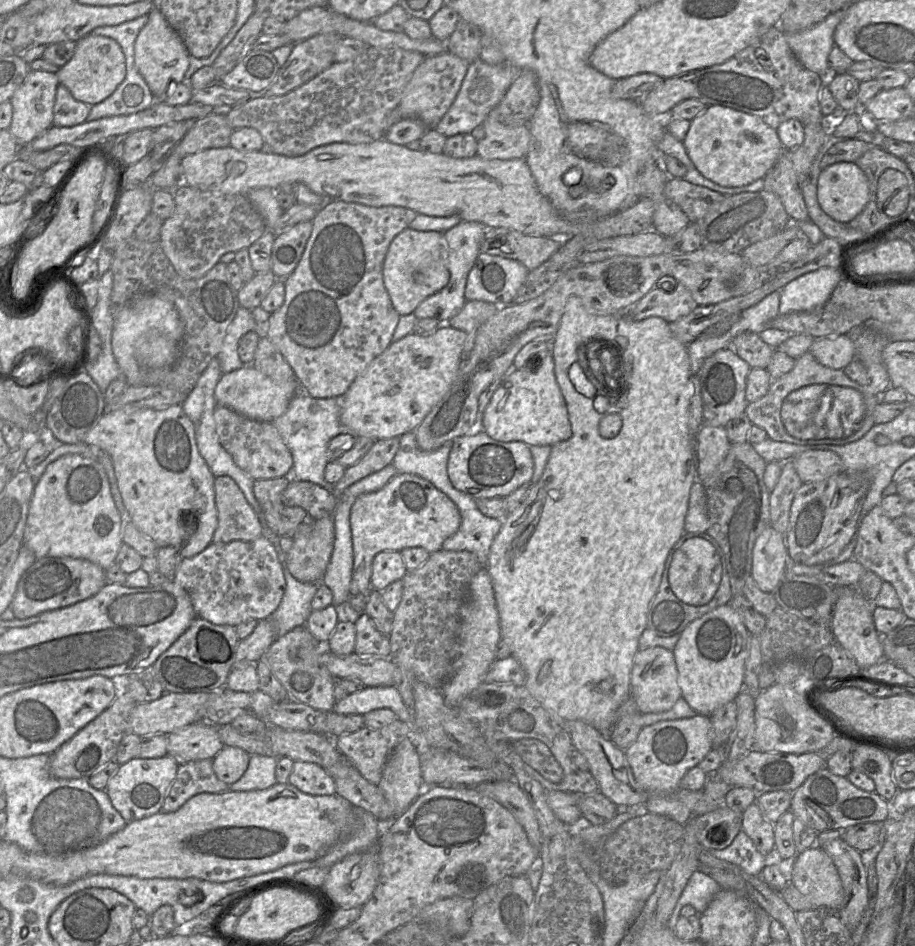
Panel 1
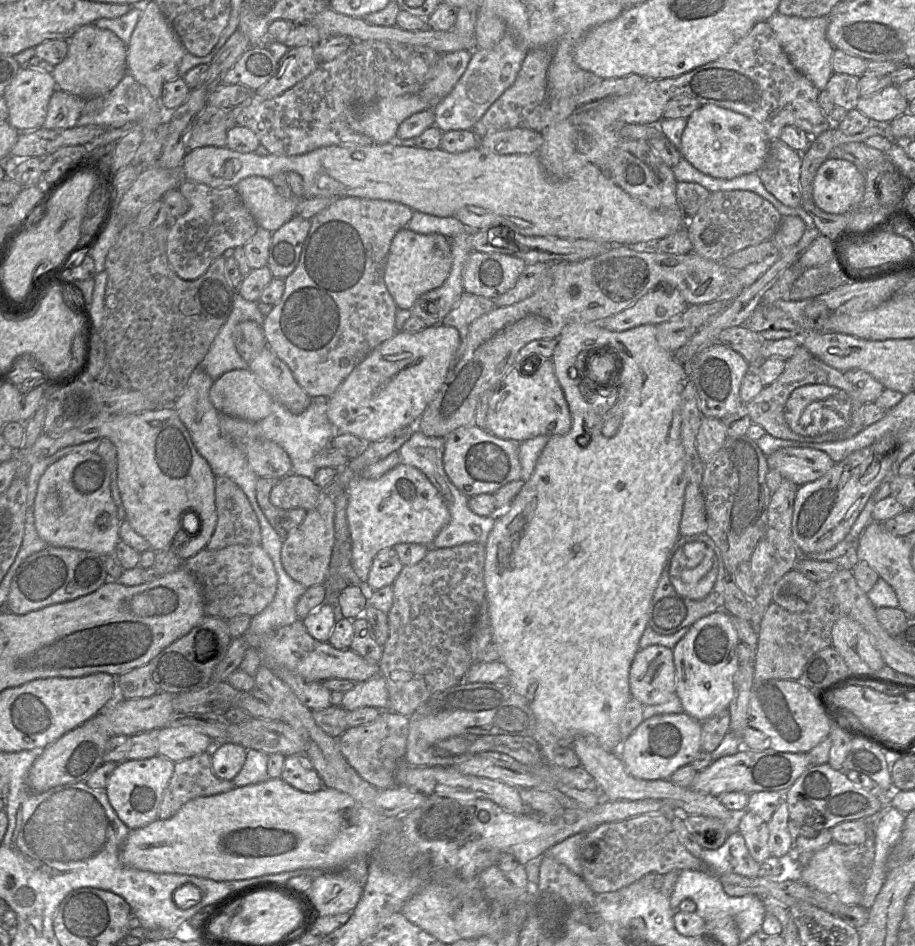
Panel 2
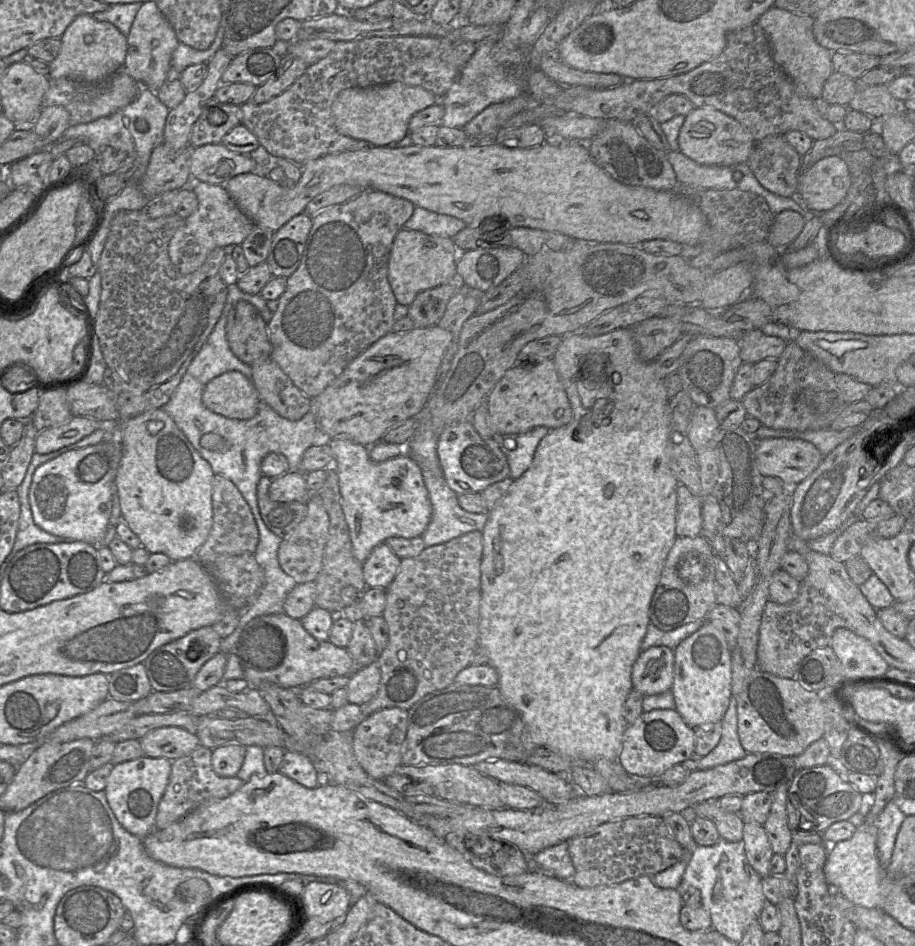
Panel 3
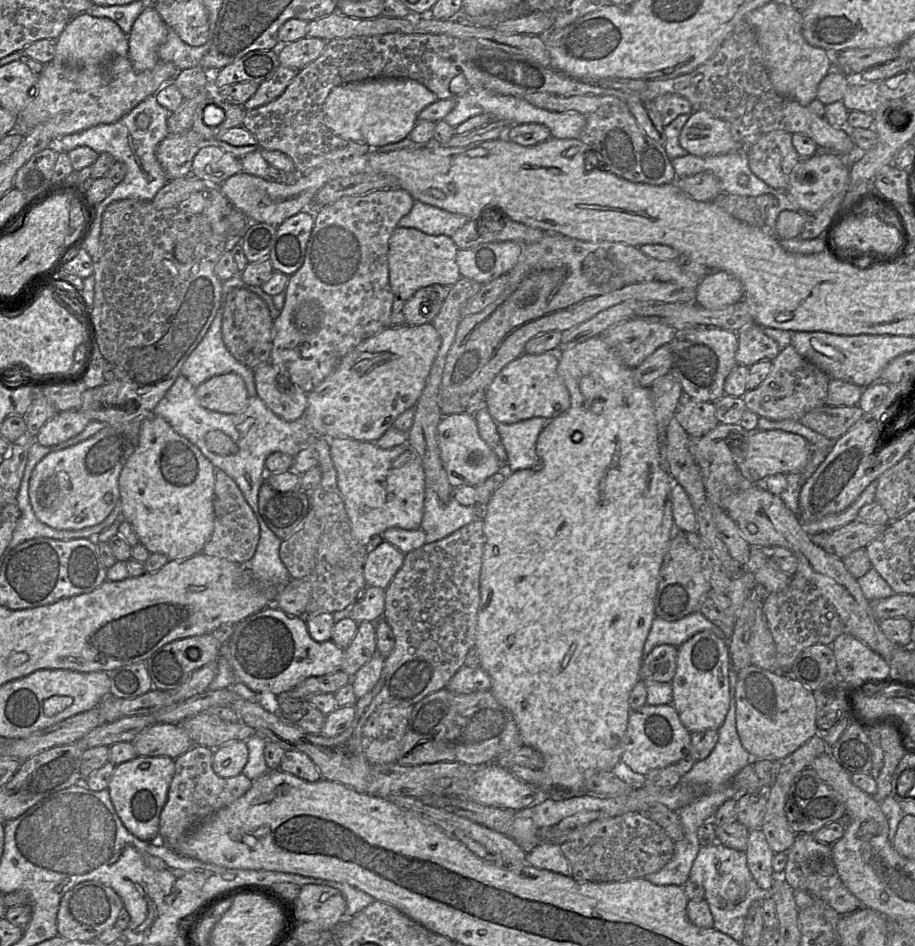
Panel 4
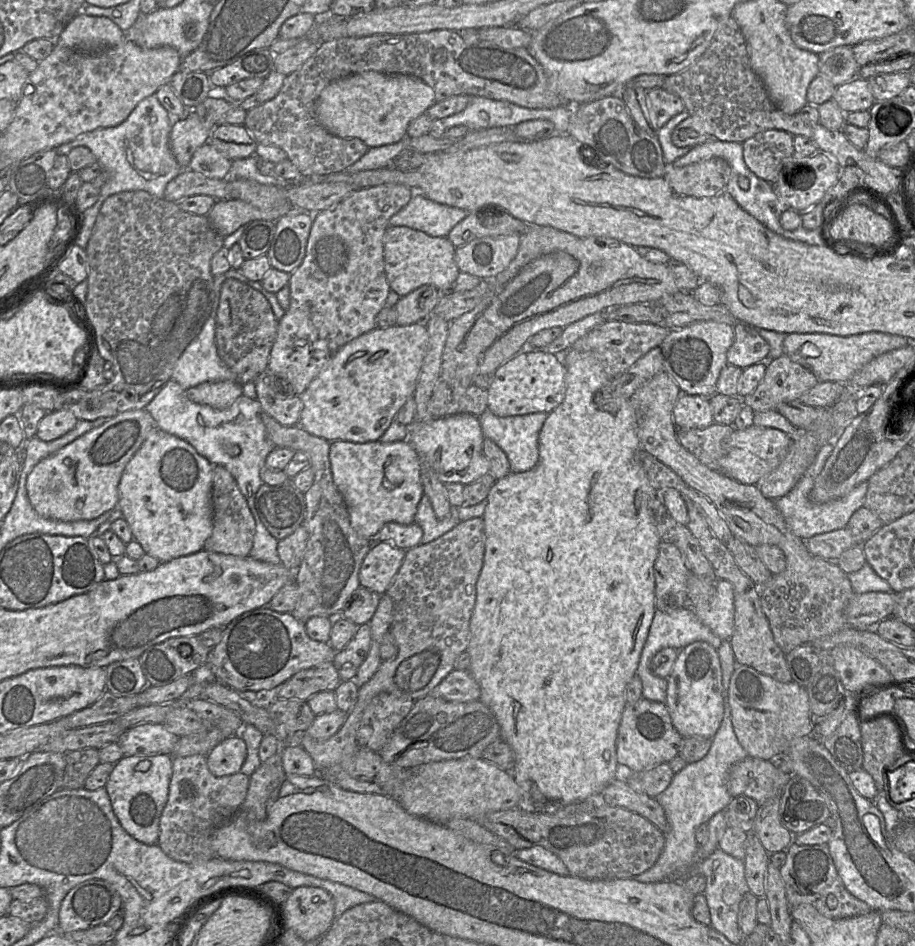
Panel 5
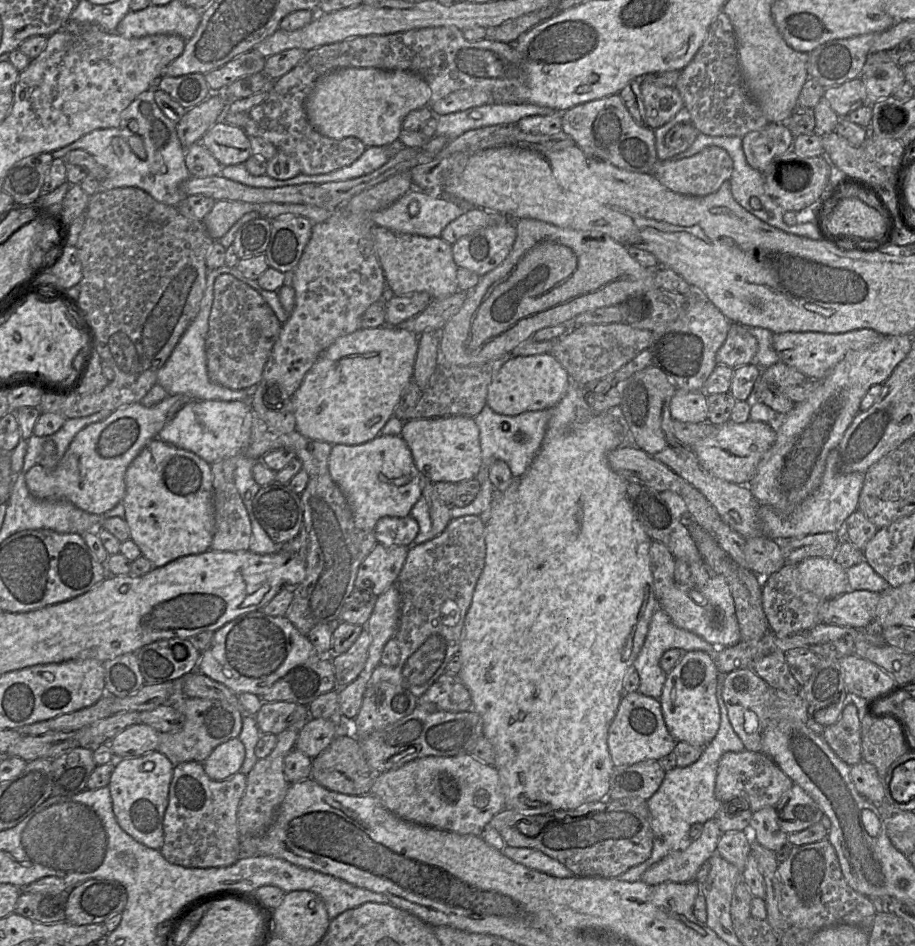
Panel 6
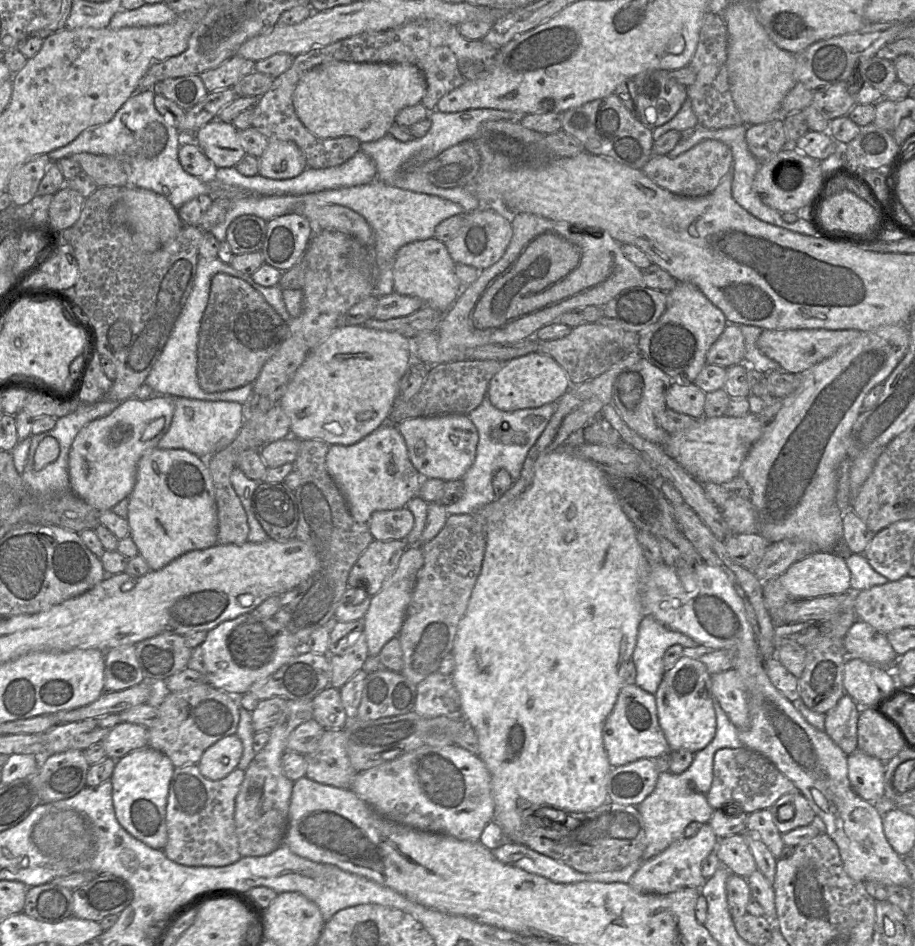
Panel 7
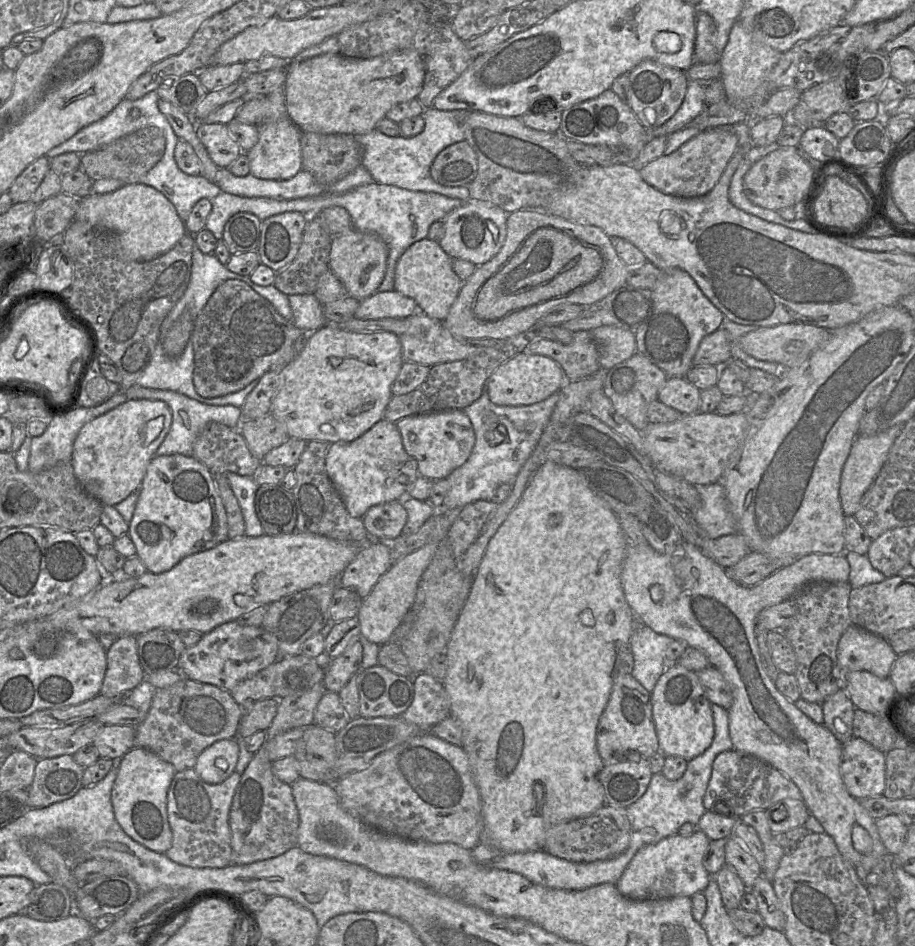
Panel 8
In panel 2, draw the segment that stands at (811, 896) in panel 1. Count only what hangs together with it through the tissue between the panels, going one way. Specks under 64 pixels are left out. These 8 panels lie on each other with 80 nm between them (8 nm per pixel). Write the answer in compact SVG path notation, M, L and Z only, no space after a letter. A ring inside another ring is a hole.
M867 826L867 839L860 845L844 845L831 842L820 849L810 859L808 864L799 869L799 881L809 888L827 894L835 894L846 905L859 905L861 893L854 887L851 879L851 871L855 867L870 868L874 859L875 831Z

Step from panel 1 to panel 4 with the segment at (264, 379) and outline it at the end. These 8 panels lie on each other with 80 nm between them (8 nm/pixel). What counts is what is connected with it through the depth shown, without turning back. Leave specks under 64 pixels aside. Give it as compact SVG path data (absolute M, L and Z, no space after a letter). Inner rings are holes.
M237 374L214 376L196 387L200 406L223 414L240 414L248 406L248 392L244 380Z

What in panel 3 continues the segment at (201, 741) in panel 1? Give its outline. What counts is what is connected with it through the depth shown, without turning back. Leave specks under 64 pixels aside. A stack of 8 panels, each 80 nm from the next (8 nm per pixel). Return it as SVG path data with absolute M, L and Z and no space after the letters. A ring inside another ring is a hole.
M161 727L149 731L139 739L145 756L170 761L190 754L200 745L196 734L181 727Z

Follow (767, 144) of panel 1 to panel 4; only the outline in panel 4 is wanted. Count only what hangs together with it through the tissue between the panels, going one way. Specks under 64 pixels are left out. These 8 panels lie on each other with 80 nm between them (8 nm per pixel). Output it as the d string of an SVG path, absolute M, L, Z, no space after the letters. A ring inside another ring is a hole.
M706 110L691 112L680 132L679 144L688 154L701 157L724 155L742 148L732 134L730 123L715 117Z

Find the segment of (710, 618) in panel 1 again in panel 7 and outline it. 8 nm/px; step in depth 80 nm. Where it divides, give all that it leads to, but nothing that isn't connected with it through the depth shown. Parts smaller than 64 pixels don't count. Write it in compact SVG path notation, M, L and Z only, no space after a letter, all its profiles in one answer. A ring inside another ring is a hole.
M683 655L672 668L665 671L655 699L658 722L670 750L687 750L695 754L713 740L716 733L716 713L712 700L711 674L703 663Z

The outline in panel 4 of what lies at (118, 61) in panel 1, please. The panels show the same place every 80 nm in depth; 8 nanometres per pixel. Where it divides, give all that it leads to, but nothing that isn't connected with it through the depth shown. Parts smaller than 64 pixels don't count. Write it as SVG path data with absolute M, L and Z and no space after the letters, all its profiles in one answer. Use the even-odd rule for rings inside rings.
M81 13L74 17L56 39L55 55L52 61L70 67L91 67L106 62L115 56L127 56L128 40L120 27L104 17Z

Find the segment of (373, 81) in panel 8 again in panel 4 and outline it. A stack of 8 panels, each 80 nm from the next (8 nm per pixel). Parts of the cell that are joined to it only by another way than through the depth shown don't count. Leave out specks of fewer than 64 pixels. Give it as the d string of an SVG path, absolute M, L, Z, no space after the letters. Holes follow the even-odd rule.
M373 78L339 85L324 102L324 119L337 136L379 148L409 136L418 114L435 103L437 96L423 84L405 78Z

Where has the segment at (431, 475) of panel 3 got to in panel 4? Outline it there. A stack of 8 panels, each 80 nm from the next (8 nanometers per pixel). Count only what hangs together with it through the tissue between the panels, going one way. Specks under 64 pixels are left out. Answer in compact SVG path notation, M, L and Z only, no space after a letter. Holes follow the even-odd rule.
M426 487L421 522L425 543L441 540L471 522L482 520L483 514L484 507L463 506L452 497L443 503L432 488Z

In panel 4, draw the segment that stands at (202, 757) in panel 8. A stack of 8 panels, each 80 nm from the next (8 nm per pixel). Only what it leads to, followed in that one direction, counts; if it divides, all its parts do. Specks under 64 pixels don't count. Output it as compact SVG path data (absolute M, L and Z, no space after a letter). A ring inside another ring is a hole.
M235 740L213 750L212 769L221 778L230 778L242 773L248 760L245 741Z

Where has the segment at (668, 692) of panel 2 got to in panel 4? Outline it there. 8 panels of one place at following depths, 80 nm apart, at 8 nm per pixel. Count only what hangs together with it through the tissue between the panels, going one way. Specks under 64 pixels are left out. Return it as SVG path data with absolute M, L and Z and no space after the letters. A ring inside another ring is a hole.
M670 645L655 647L642 660L640 680L670 683L675 674L677 649Z

